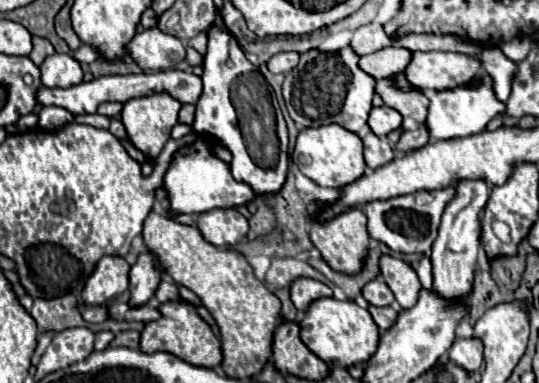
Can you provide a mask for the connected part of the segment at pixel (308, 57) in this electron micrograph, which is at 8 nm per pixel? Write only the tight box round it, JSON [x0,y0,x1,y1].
[282,47,376,133]

